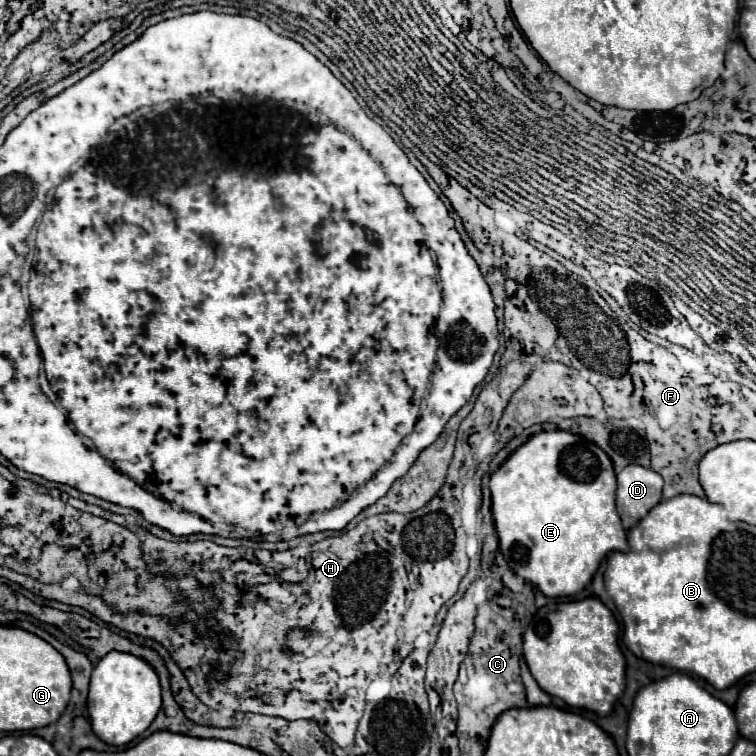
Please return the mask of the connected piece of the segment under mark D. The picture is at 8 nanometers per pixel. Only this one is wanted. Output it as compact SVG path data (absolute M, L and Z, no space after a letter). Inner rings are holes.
M628 465L617 474L616 507L624 529L632 529L660 503L662 477L646 467Z

